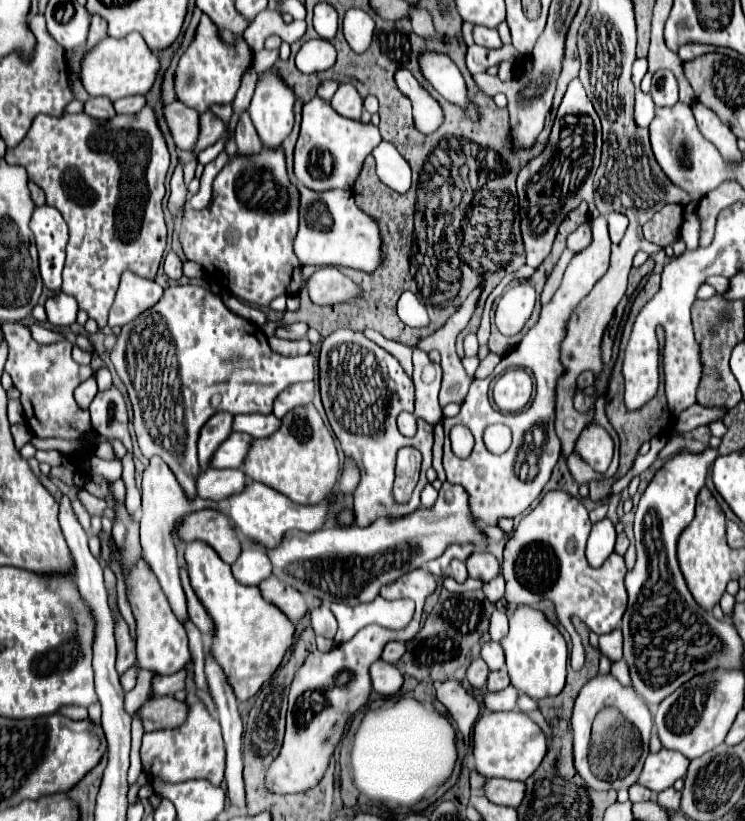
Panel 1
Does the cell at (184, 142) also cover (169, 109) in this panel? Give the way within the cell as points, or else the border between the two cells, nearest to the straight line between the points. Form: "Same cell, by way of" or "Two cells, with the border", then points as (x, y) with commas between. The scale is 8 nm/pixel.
Same cell, by way of (177, 126)

